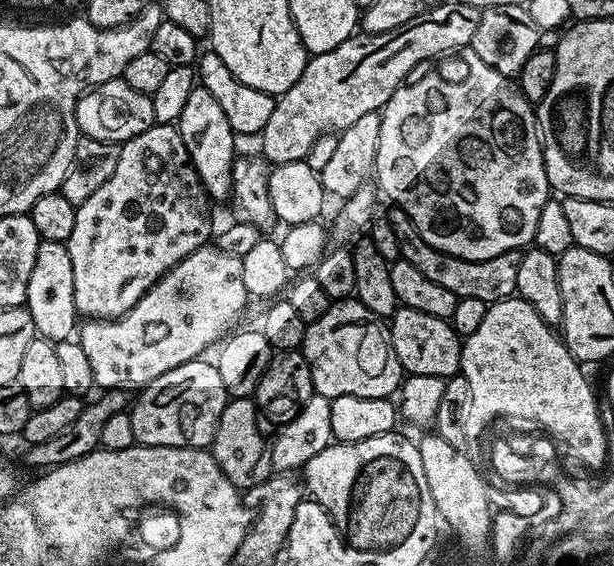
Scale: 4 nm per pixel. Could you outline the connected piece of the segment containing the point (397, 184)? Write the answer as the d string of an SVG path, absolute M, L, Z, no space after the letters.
M470 53L468 57L469 71L466 72L465 78L459 79L458 82L444 82L437 74L429 74L426 78L414 77L398 88L391 96L391 100L387 100L384 110L380 111L379 148L375 152L373 169L380 193L384 197L386 194L393 201L392 205L396 209L407 212L419 236L423 236L423 240L427 240L431 248L439 252L447 252L451 256L459 256L463 260L491 260L491 256L521 250L532 243L535 224L539 224L539 212L543 212L543 204L551 200L551 187L545 171L541 136L537 129L537 115L534 107L521 95L514 79L504 78L499 72L495 72L495 68L483 64L483 60L479 60L479 56L475 53Z

